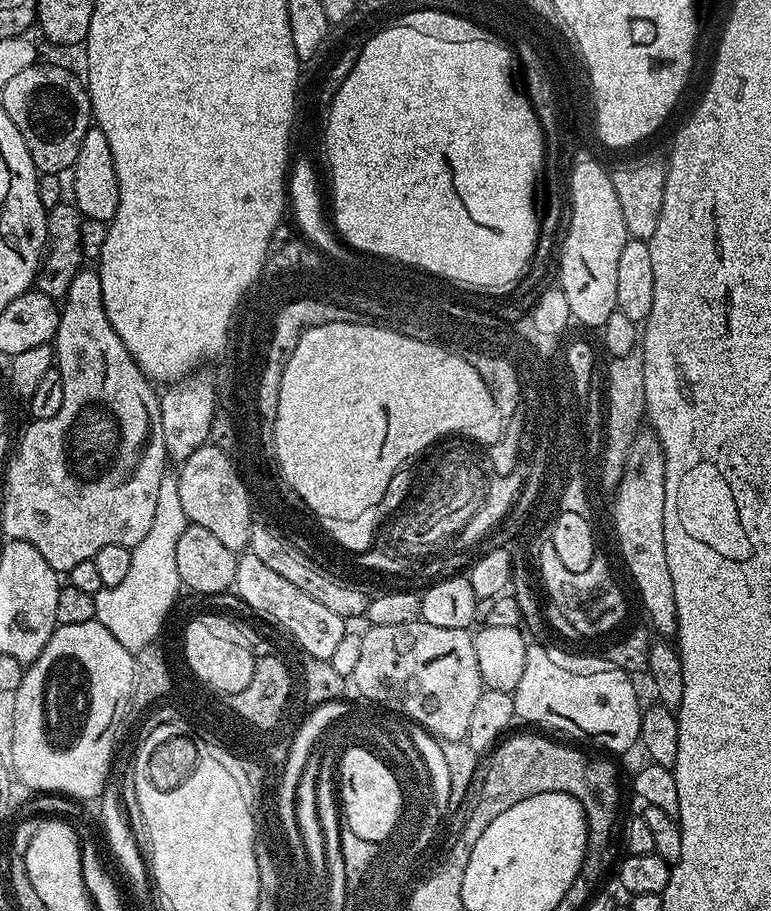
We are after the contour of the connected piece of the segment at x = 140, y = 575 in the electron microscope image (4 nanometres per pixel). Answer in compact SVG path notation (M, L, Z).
M165 471L162 482L158 486L158 506L154 506L154 522L150 522L150 530L146 530L146 538L138 542L132 549L130 570L126 579L118 582L113 588L101 588L96 593L96 621L126 650L132 653L142 650L147 644L156 644L156 635L164 628L164 619L168 611L176 604L176 595L182 592L180 575L178 574L178 538L182 530L186 530L189 520L182 510L181 495L178 494L179 482L177 473Z

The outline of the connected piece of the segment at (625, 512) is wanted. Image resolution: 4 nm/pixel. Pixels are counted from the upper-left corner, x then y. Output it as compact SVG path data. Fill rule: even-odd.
M642 430L634 438L634 442L628 451L628 461L624 467L624 473L615 486L614 495L616 495L616 501L612 504L612 524L616 527L616 540L620 543L620 556L624 559L624 564L628 567L628 572L632 575L633 582L636 583L636 592L640 595L640 604L644 607L645 614L652 619L653 625L651 624L651 627L655 630L657 635L664 638L675 637L676 627L678 626L678 606L674 606L674 582L670 582L670 565L666 562L666 534L664 533L664 507L666 506L666 462L664 461L664 451L660 445L660 440L656 436L655 432L651 430Z

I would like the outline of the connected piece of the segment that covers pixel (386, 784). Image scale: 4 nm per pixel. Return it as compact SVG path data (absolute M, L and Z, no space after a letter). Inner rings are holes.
M351 752L349 756L339 757L338 801L342 809L342 820L351 823L360 837L371 841L382 838L384 832L392 829L392 820L396 820L400 809L400 795L396 784L384 768L376 765L367 752Z

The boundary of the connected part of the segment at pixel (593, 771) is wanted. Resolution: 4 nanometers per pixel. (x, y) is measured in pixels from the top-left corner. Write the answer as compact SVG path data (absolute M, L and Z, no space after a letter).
M509 735L503 742L497 743L491 753L492 761L488 764L488 770L482 776L488 784L480 780L478 786L508 788L512 796L522 796L524 799L536 794L536 788L547 788L549 792L565 792L579 800L588 820L588 847L592 849L584 858L588 863L588 872L584 872L584 876L588 876L588 885L595 889L604 872L604 856L596 852L596 848L607 846L612 836L612 827L616 824L616 811L620 808L620 784L616 781L616 768L608 760L591 760L588 756L580 760L574 749L564 744L555 744L548 737L551 735L540 735L544 736Z

